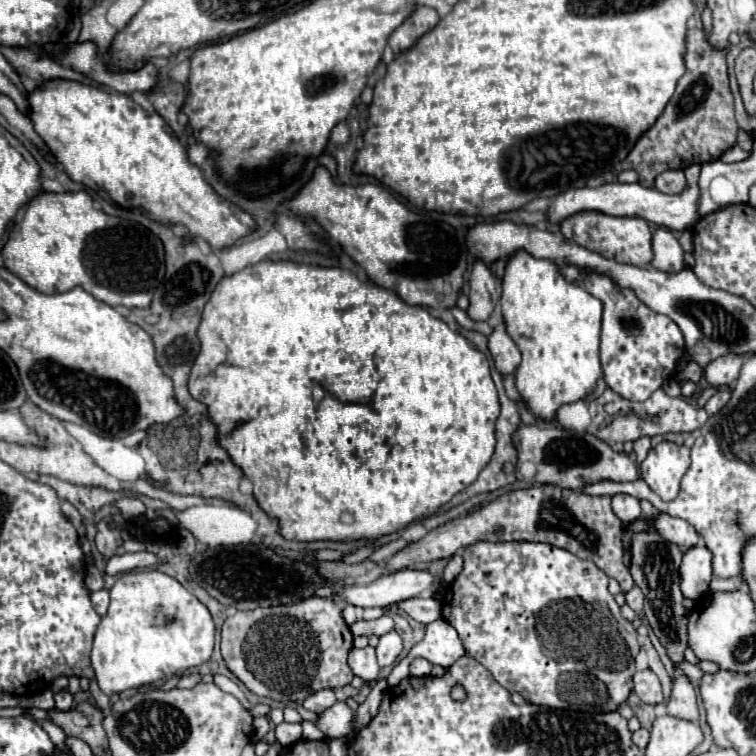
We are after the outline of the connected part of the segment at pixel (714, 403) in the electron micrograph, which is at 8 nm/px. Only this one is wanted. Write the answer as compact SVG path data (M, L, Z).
M718 389L718 391L708 399L708 403L704 405L706 413L708 413L708 415L718 413L718 411L728 403L728 399L730 399L730 391L726 391L726 389Z

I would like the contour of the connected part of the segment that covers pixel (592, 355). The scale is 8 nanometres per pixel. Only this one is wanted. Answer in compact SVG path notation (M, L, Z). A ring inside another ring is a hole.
M518 249L506 263L502 297L498 297L490 265L476 259L468 279L468 297L468 315L476 321L488 321L500 299L506 331L522 353L522 363L514 373L516 387L534 417L544 421L554 419L560 405L584 399L602 377L598 357L602 303L582 287L566 281L554 261L536 259Z

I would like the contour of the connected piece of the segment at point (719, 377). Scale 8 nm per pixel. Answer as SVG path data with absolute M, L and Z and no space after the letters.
M724 355L714 359L712 363L708 363L708 367L704 369L704 377L712 387L720 387L720 385L734 385L734 381L740 375L740 367L742 367L744 357L742 355Z

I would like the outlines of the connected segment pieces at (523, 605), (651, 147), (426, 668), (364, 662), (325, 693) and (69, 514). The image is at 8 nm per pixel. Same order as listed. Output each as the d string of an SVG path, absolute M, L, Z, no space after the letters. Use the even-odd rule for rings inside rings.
M530 541L474 543L468 547L464 569L446 589L442 601L442 615L458 631L466 653L482 663L504 689L520 693L534 705L592 713L616 711L632 691L634 657L640 645L632 623L622 619L620 627L616 613L620 607L608 593L604 571L566 549Z
M688 29L684 63L686 73L678 79L672 99L666 103L656 123L640 135L636 147L632 147L622 163L622 169L638 171L640 185L644 187L654 187L654 179L662 171L714 161L736 143L738 125L734 119L734 99L728 87L726 49L712 47L706 41L704 29Z
M414 659L410 663L410 675L416 675L416 677L424 677L424 675L430 675L432 671L432 665L424 659Z
M364 647L364 649L352 649L348 655L348 665L352 669L354 675L362 677L364 681L374 681L378 679L378 671L380 665L376 663L376 655L372 647Z
M322 689L318 693L312 693L308 699L304 699L304 707L310 709L312 713L320 713L336 703L336 695L332 689Z
M64 501L62 507L64 515L71 521L80 537L85 535L85 525L79 511L68 501Z

